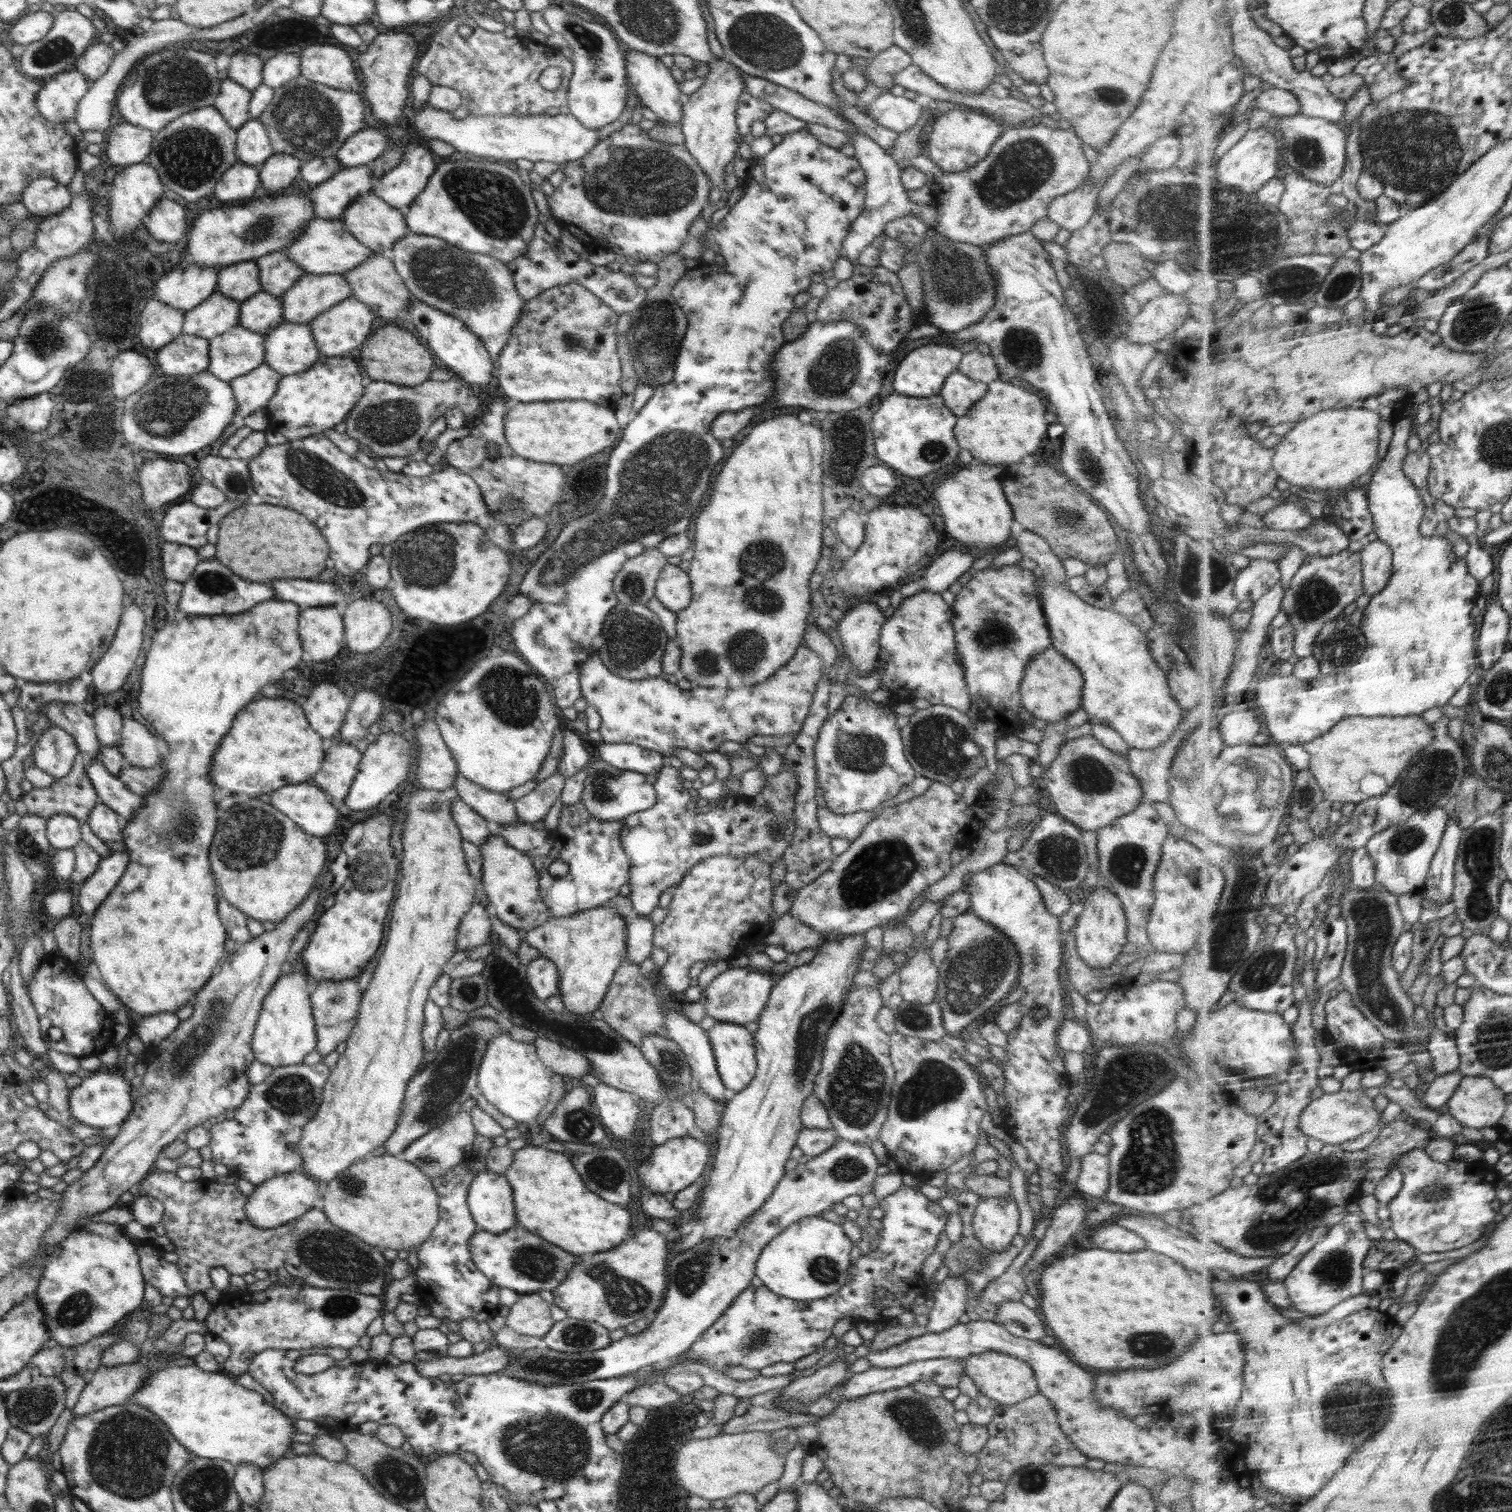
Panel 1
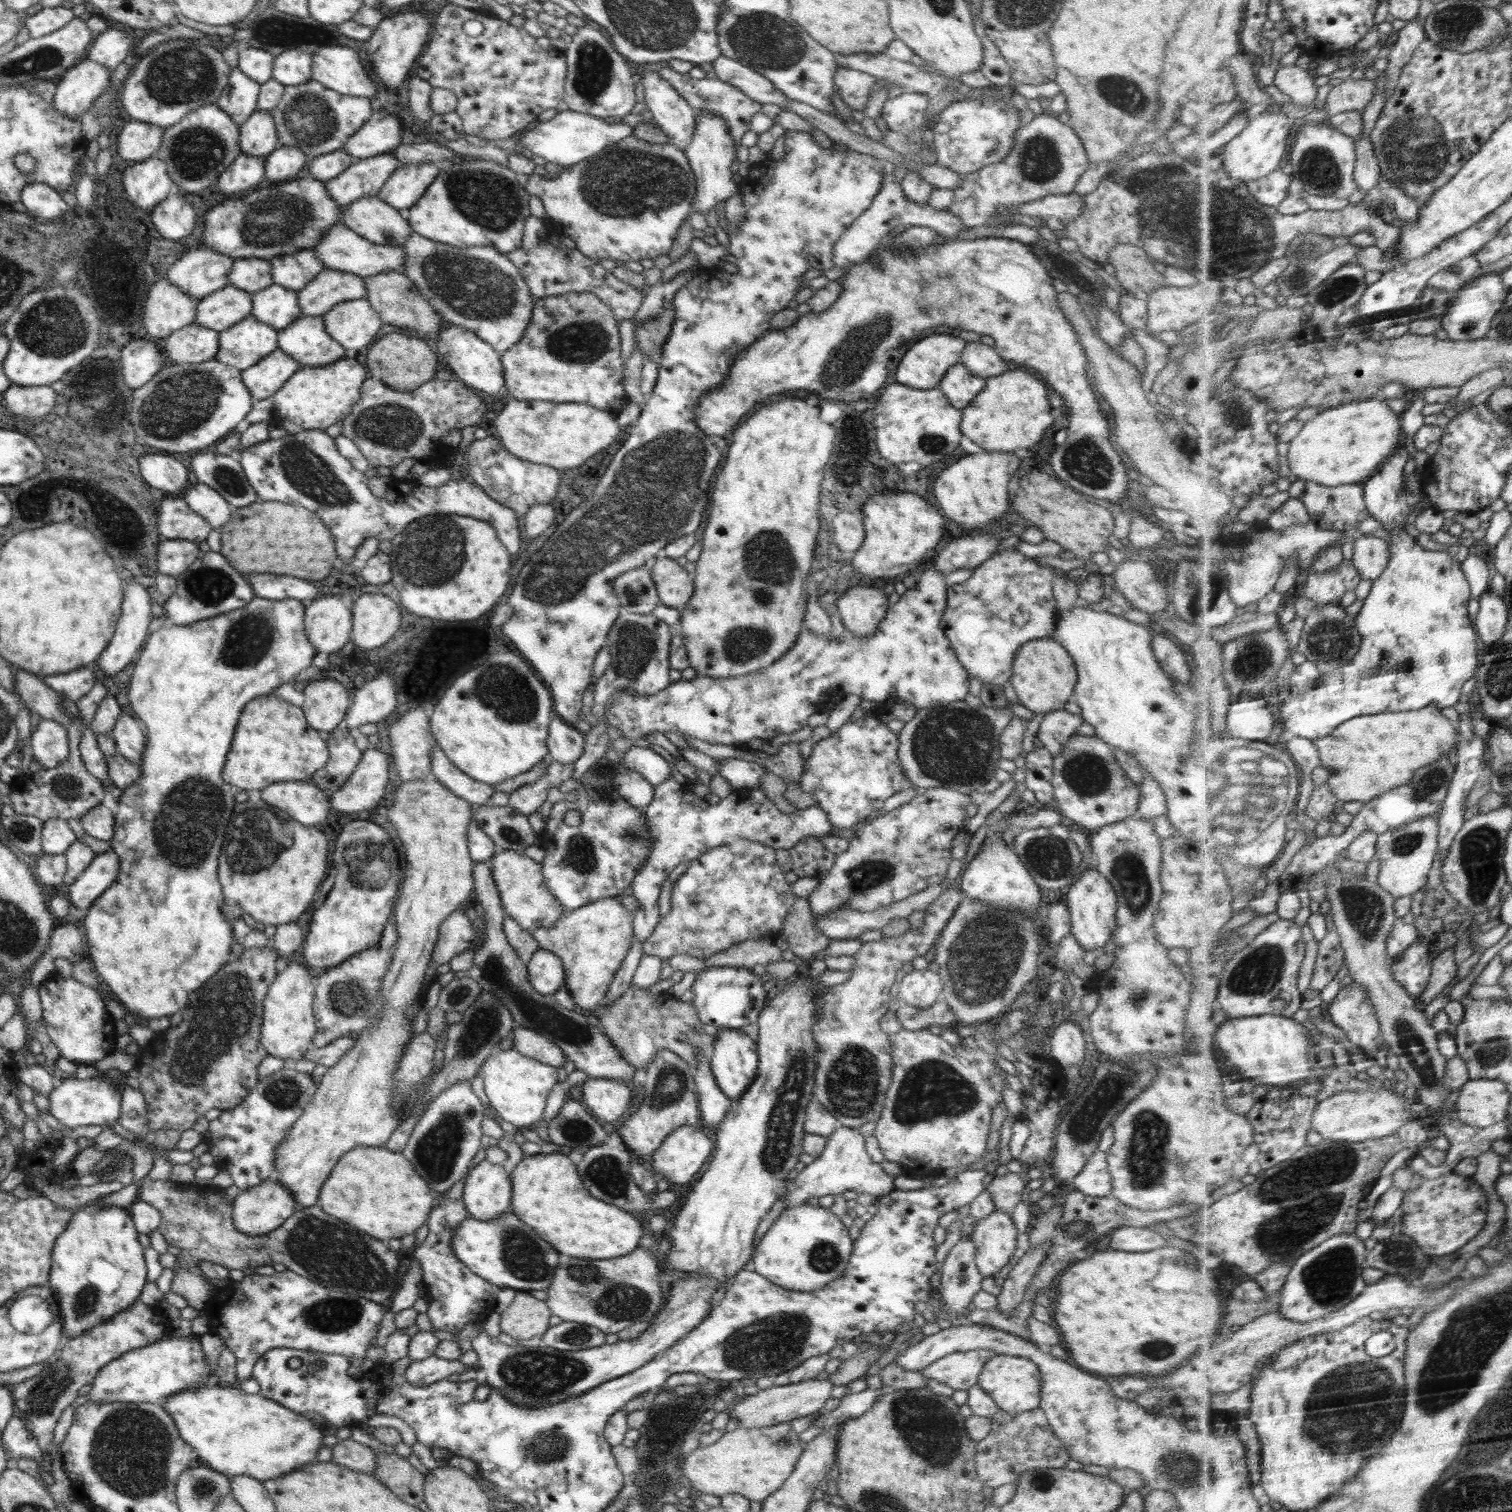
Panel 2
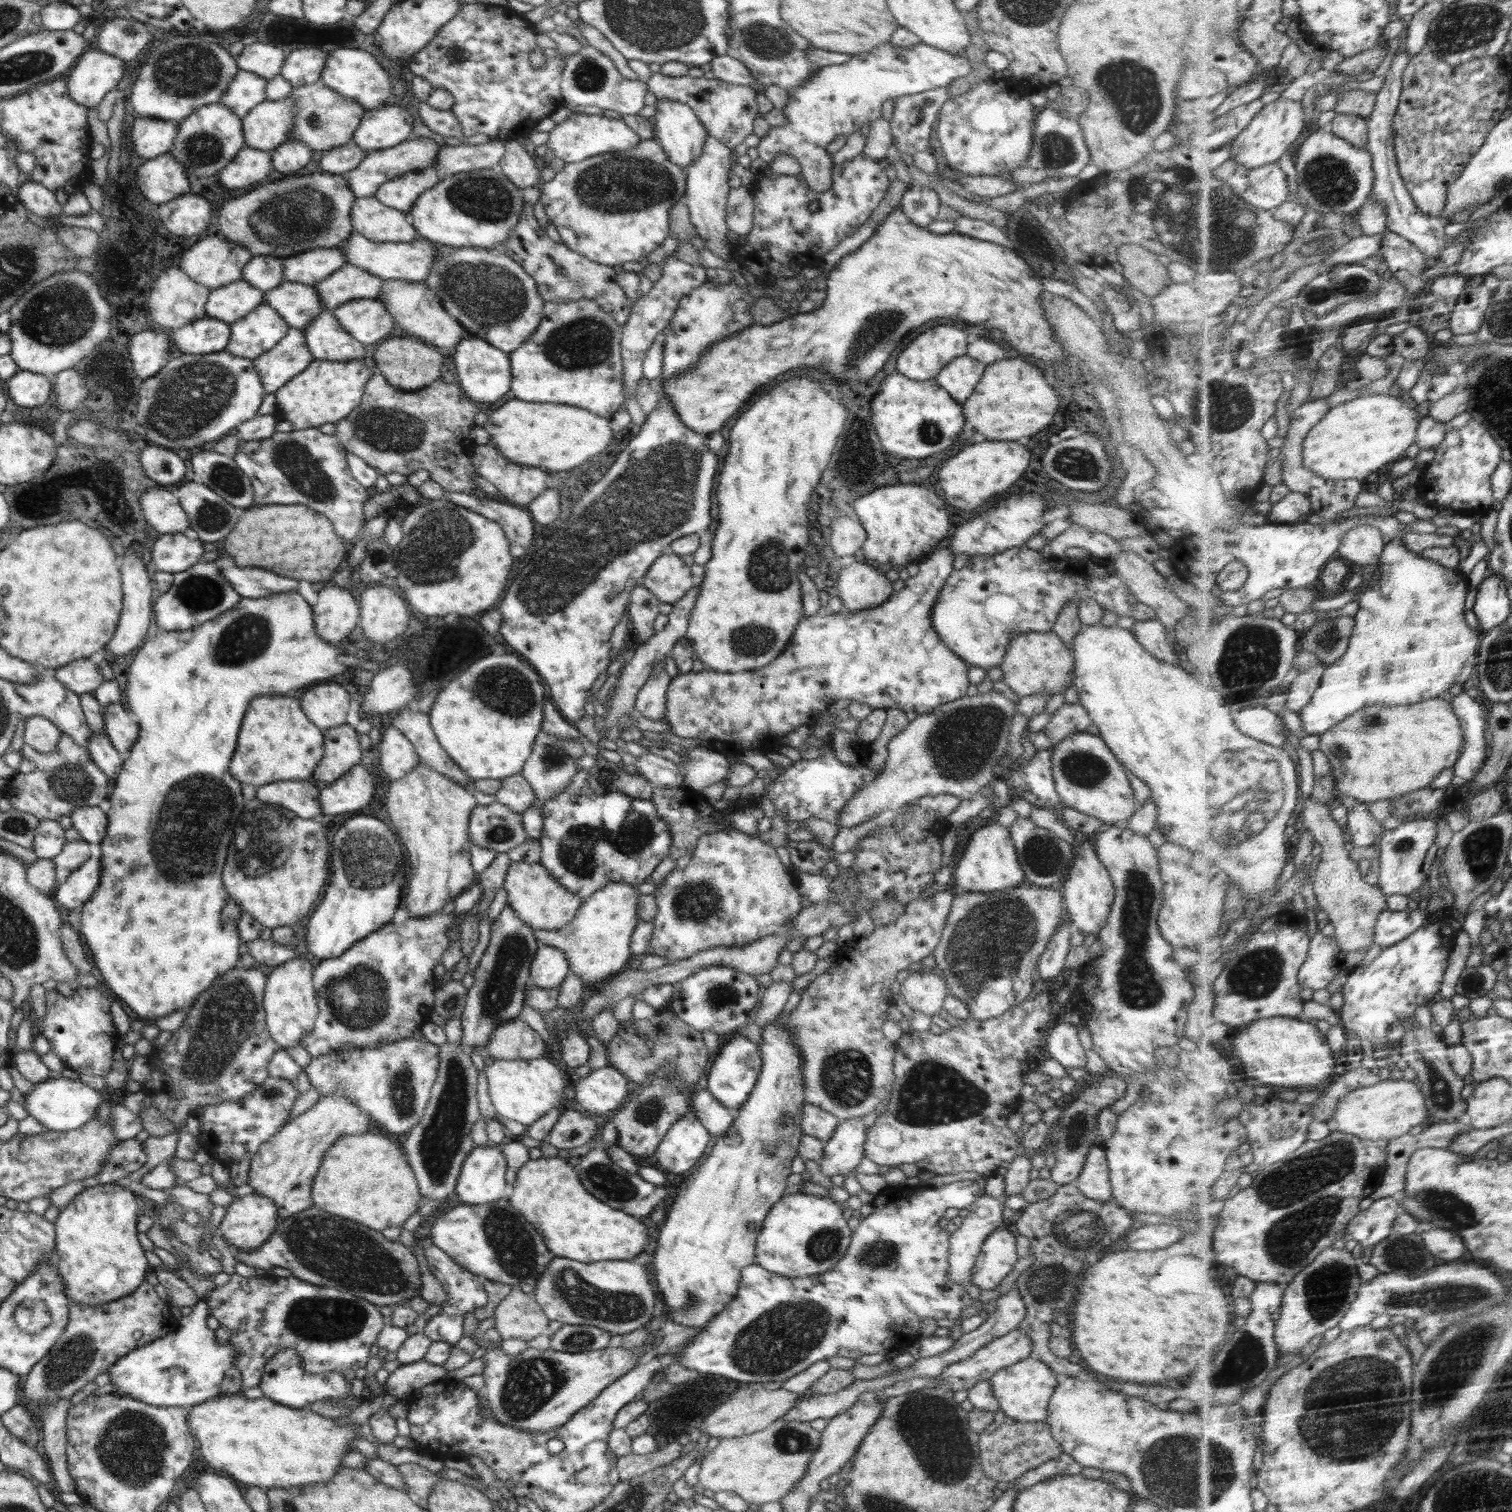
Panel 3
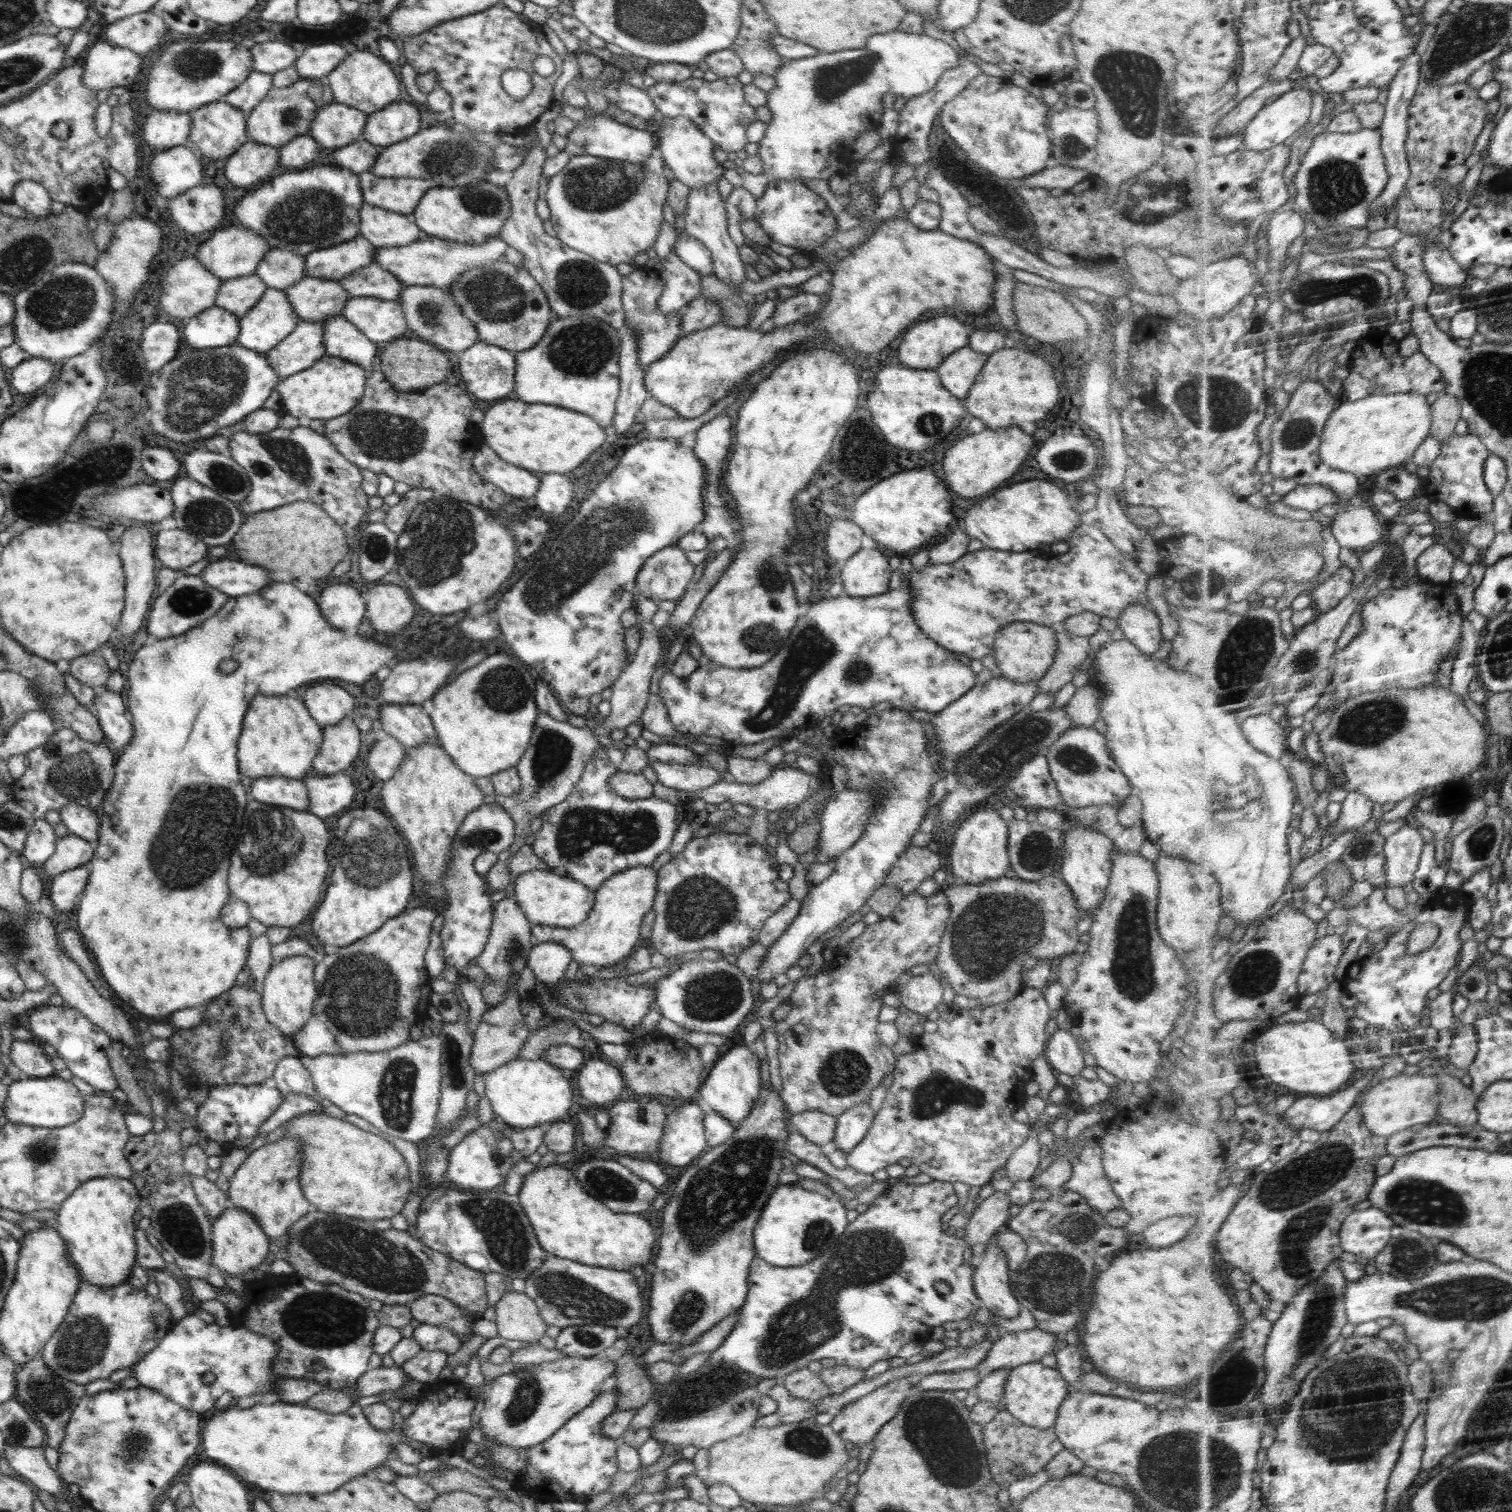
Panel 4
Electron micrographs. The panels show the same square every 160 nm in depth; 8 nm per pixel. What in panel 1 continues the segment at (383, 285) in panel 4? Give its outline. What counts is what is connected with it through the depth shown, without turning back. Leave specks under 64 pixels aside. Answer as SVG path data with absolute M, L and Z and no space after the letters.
M302 274L282 295L286 323L309 324L318 314L352 296L348 282L340 274Z

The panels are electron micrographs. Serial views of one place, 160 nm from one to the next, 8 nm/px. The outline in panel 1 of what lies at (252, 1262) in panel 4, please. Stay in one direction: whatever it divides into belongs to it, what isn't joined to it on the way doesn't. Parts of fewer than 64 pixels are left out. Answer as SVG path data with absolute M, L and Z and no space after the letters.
M297 1169L269 1178L262 1184L255 1185L252 1194L247 1196L243 1209L248 1220L254 1226L260 1229L276 1228L314 1208L314 1200L320 1196L320 1190L323 1188L324 1186L319 1180L315 1180L313 1176L302 1172L301 1169Z

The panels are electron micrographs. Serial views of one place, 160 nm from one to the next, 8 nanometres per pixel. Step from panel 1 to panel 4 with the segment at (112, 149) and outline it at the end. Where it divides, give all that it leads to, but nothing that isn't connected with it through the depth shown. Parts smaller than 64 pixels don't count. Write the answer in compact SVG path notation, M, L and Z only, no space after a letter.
M150 110L144 121L142 140L156 152L176 145L188 145L191 126L191 116L188 113Z

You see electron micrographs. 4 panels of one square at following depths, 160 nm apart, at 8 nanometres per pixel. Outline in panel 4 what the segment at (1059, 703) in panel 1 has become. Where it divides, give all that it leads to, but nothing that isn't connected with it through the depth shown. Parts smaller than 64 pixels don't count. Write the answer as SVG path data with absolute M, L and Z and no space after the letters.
M1013 622L998 630L993 639L993 652L1002 676L1019 683L1040 680L1053 664L1057 648L1056 627L1033 622Z

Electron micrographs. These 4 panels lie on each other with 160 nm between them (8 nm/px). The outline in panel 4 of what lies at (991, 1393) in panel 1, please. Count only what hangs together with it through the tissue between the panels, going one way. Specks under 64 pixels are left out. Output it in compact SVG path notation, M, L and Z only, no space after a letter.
M1040 1361L1029 1362L1012 1369L1004 1385L1003 1405L1020 1422L1038 1429L1054 1428L1058 1409L1070 1389L1057 1369L1050 1369Z

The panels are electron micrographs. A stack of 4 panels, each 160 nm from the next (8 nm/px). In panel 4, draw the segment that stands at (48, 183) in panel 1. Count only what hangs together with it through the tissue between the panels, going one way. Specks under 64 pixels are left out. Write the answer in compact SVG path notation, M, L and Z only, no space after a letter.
M34 180L20 181L13 192L14 204L34 216L46 217L52 214L52 199L49 192Z

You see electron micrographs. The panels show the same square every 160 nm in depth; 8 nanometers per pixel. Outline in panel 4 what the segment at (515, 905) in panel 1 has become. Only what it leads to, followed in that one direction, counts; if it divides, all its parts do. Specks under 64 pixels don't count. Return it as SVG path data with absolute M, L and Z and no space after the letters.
M534 869L521 873L514 883L514 902L535 924L558 928L572 928L584 922L594 907L594 892L581 882L552 870Z

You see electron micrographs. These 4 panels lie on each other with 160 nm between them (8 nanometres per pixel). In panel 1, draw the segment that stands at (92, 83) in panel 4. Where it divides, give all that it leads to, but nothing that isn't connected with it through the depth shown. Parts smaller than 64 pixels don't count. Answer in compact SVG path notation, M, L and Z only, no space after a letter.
M71 69L60 72L47 80L37 94L38 112L53 123L75 120L78 103L88 92L88 80L80 72Z

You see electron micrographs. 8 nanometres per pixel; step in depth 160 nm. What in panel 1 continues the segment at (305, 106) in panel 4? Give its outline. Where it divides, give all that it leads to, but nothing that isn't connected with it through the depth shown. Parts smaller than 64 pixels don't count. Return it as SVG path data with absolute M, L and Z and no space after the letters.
M250 118L237 129L238 160L250 166L259 167L273 153L269 134L259 118Z

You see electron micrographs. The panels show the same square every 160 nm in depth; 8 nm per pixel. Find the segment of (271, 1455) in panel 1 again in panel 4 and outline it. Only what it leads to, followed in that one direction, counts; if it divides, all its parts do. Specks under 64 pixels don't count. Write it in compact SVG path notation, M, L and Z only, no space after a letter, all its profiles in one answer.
M354 1402L345 1412L325 1413L294 1403L258 1403L246 1409L238 1409L232 1403L226 1410L216 1411L202 1429L202 1446L214 1463L247 1482L260 1486L264 1491L280 1494L328 1494L341 1488L357 1476L371 1476L374 1468L385 1466L393 1456L393 1436L376 1429Z

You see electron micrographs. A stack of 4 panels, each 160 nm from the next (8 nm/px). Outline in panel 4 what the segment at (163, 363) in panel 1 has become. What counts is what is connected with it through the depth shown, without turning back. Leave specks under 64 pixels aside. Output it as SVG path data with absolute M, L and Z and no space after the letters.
M214 306L187 320L183 338L194 348L214 349L235 345L238 333L239 318Z

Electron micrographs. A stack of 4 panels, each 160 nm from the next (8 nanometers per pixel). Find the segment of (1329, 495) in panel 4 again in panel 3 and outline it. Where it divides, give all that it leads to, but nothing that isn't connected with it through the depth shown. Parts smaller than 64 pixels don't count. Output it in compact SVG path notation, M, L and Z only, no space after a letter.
M1296 491L1277 502L1269 513L1272 522L1296 523L1314 512L1310 495Z

